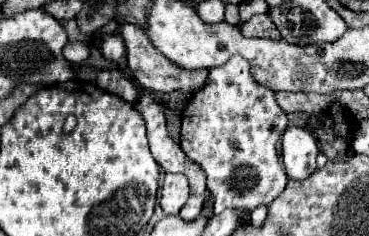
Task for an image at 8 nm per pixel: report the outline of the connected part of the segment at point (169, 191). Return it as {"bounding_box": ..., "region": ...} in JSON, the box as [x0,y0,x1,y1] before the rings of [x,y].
{"bounding_box":[160,173,190,215],"region":[[[166,173],[164,177],[164,189],[160,197],[160,207],[166,215],[178,215],[178,211],[184,207],[190,193],[188,179],[180,173]]]}

